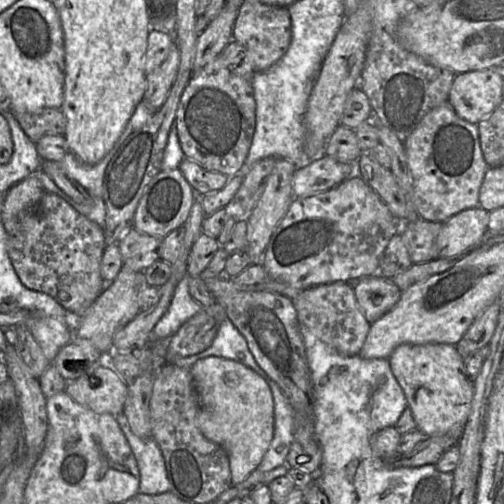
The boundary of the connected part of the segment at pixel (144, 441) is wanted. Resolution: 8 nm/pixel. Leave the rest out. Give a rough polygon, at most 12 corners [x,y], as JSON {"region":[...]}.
{"region":[[123,412],[115,419],[137,462],[139,492],[170,490],[152,437],[136,436]]}

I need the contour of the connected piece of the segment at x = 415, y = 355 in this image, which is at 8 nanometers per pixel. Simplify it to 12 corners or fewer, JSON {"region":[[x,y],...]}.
{"region":[[455,345],[388,358],[416,427],[461,438],[474,394]]}

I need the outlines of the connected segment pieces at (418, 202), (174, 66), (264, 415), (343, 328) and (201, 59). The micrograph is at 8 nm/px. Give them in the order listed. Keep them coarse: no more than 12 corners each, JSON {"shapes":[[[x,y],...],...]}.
{"shapes":[[[445,102],[403,145],[420,219],[479,206],[477,124]],[[174,43],[165,61],[146,75],[142,99],[152,112],[163,106],[180,64]],[[221,357],[190,368],[197,425],[227,453],[231,486],[258,468],[274,402]],[[354,284],[291,300],[302,327],[344,356],[360,354],[371,324]],[[225,5],[198,36],[192,73],[232,39],[240,6]]]}

